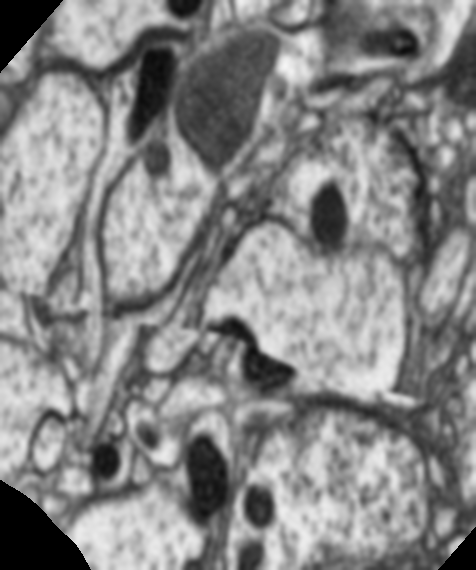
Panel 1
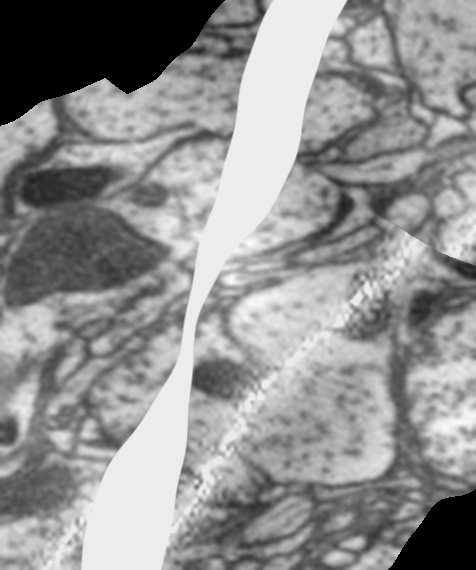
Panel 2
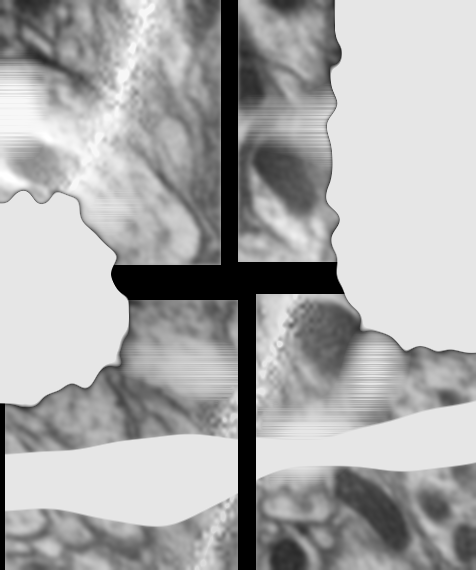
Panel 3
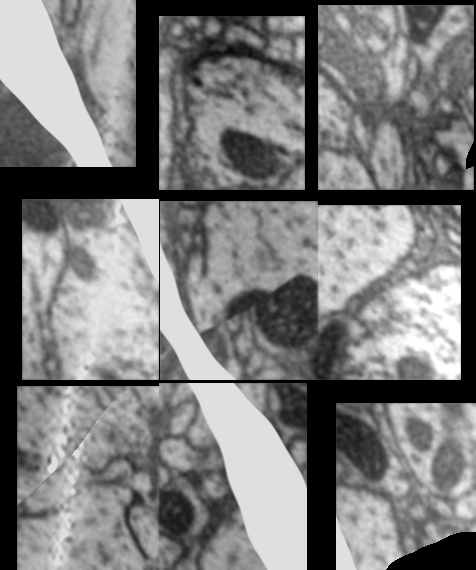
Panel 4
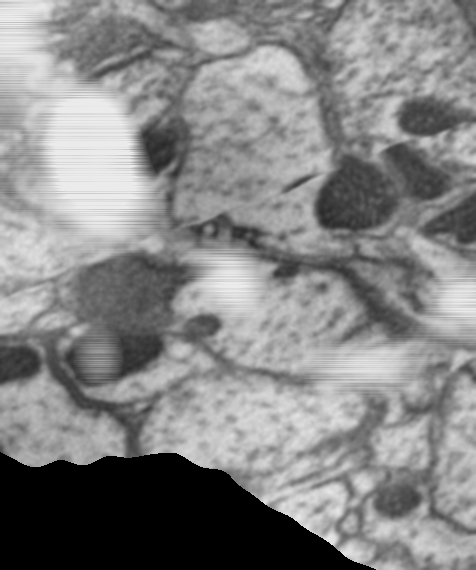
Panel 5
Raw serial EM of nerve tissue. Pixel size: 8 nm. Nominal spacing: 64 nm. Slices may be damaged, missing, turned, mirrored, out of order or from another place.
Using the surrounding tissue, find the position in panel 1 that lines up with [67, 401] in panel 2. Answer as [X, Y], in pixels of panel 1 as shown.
[372, 103]

